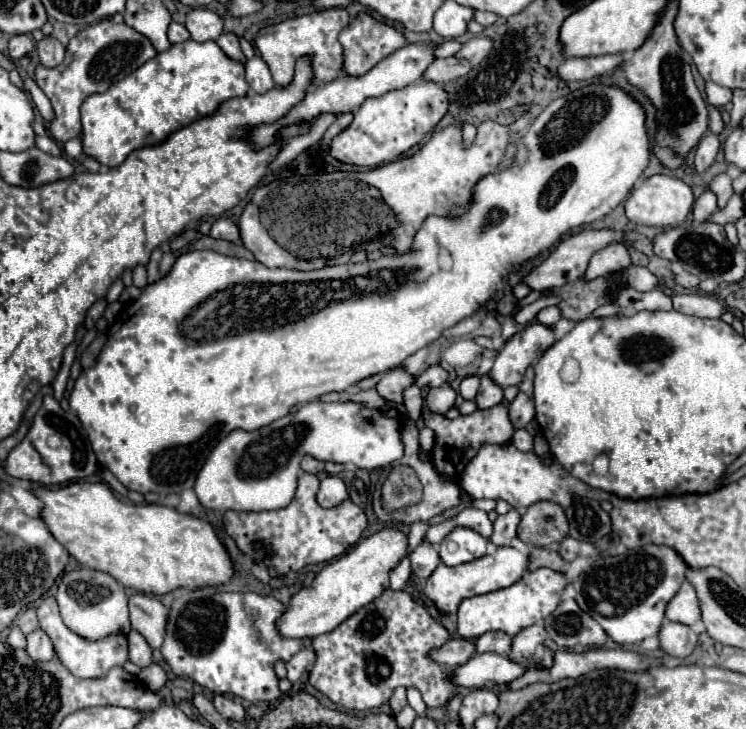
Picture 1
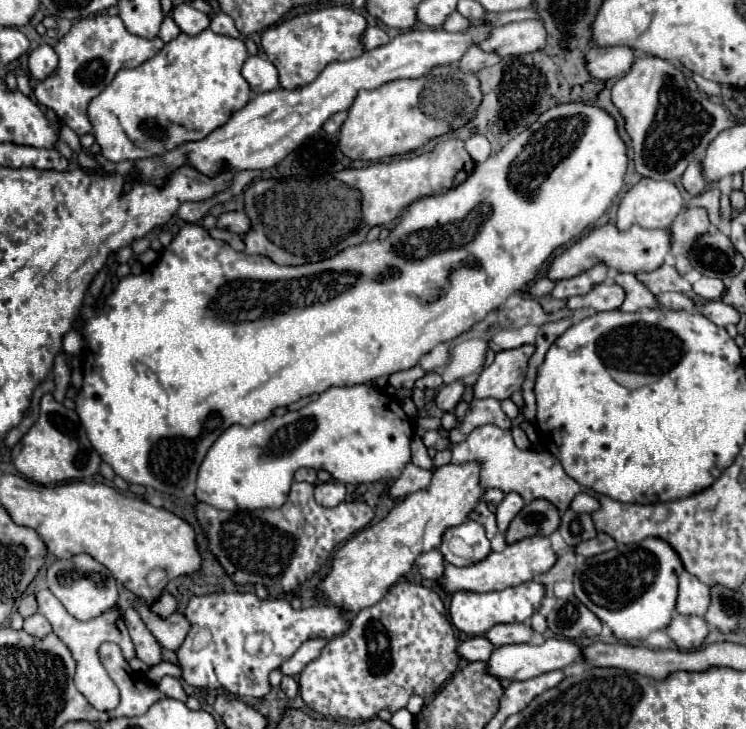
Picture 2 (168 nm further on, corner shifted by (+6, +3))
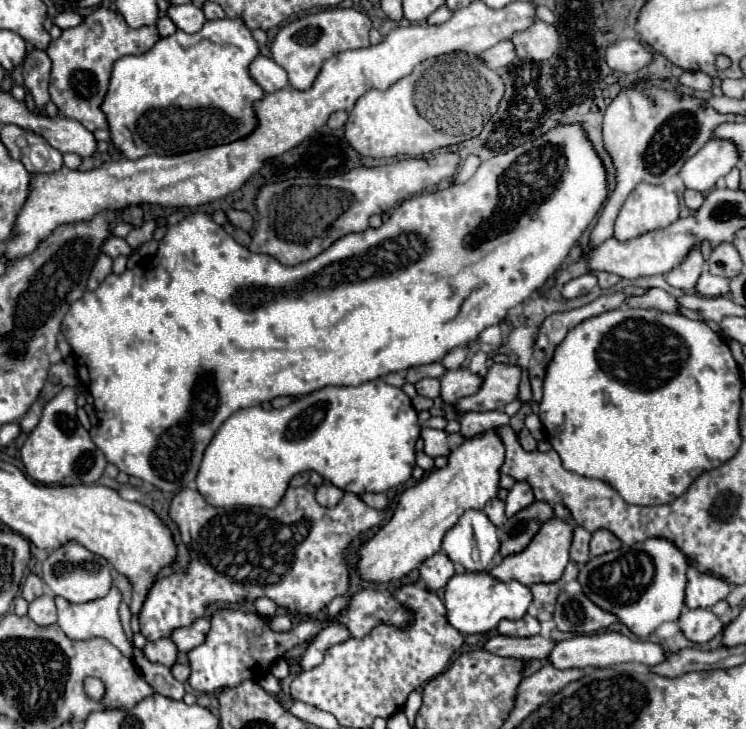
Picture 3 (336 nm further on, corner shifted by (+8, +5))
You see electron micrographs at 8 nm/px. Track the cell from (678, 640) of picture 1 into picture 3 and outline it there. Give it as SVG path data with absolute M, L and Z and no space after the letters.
M685 609L679 617L679 627L689 641L707 643L723 629L723 623L711 609Z

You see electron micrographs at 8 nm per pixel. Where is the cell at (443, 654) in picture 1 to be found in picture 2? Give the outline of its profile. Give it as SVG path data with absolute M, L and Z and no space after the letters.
M471 637L463 643L459 643L459 655L467 661L487 661L491 657L491 651L495 649L495 645L487 639L487 637Z

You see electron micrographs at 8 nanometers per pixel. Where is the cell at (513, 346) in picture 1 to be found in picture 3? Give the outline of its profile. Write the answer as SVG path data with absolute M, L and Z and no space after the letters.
M495 363L483 377L481 389L475 395L463 397L457 411L493 411L503 409L517 397L521 367L509 363Z

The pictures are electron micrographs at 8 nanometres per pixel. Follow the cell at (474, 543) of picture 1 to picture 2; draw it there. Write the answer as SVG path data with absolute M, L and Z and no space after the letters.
M467 521L459 527L447 529L441 553L447 563L457 567L467 567L483 561L491 553L491 543L485 535L485 527L475 521Z

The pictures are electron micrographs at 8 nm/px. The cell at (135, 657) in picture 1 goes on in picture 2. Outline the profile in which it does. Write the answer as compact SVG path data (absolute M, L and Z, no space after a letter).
M131 607L125 611L125 621L127 621L127 627L129 627L129 635L135 643L135 649L137 649L137 657L147 663L149 667L157 665L163 661L163 655L161 655L161 645L157 643L157 639L151 635L151 631L145 627L141 615Z

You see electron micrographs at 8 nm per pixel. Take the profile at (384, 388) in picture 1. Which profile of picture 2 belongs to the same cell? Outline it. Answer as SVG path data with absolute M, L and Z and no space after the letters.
M417 365L417 367L411 367L411 369L407 369L407 371L399 371L399 373L393 373L393 375L389 377L389 385L393 385L393 387L413 387L415 381L421 379L425 373L427 373L427 371L421 369L419 365Z

